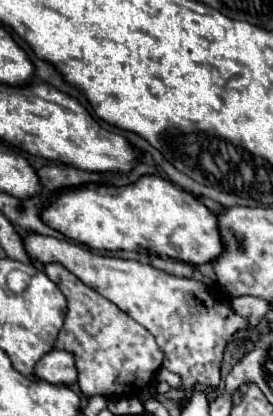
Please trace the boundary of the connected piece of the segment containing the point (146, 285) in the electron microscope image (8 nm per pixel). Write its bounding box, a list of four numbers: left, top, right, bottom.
[22,233,248,389]

